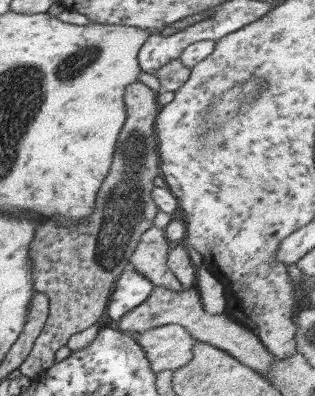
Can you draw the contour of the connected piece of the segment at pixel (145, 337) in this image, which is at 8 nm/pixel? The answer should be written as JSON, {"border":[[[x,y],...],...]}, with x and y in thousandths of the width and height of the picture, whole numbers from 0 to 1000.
{"border":[[[565,818],[511,821],[457,841],[422,841],[419,851],[463,891],[463,909],[489,944],[590,924],[613,902],[616,871],[629,861]]]}

